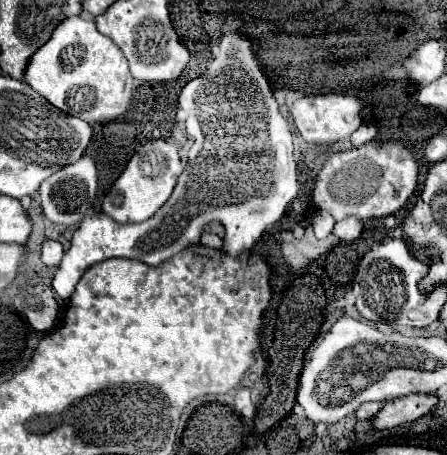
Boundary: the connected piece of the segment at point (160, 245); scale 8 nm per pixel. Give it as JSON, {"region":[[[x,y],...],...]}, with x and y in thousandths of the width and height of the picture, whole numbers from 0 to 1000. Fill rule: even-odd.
{"region":[[[506,35],[465,154],[456,149],[456,163],[430,171],[403,198],[398,233],[421,242],[416,290],[434,299],[434,316],[421,365],[403,382],[380,440],[340,479],[309,492],[264,492],[233,470],[192,475],[166,510],[161,541],[143,558],[116,620],[134,655],[152,659],[183,602],[242,567],[291,567],[331,585],[358,585],[407,549],[447,536],[447,519],[465,505],[470,488],[501,492],[501,549],[515,563],[537,563],[564,549],[595,501],[622,488],[662,435],[667,382],[653,334],[653,286],[626,246],[617,198],[595,176],[573,114],[564,114],[564,88],[541,70],[546,57],[550,44],[541,35]],[[474,167],[483,167],[483,180],[470,185],[479,193],[465,193]],[[546,295],[559,303],[555,330],[519,334],[519,325],[537,325]]]}

